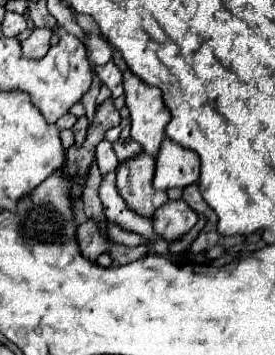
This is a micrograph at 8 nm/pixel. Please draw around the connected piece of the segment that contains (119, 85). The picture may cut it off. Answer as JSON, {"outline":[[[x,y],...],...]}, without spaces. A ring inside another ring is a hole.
{"outline":[[[111,60],[107,62],[105,66],[95,66],[95,74],[99,76],[99,80],[113,92],[111,98],[117,98],[123,94],[123,74],[121,70],[117,68],[117,64]]]}

